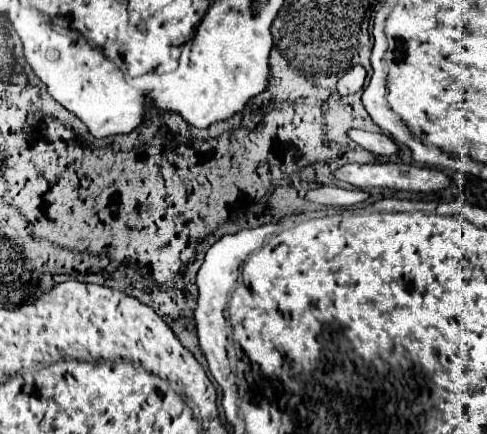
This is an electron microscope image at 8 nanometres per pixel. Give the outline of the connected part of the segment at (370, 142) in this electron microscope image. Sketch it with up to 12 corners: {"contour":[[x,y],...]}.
{"contour":[[348,130],[362,148],[380,156],[392,156],[396,144],[380,132]]}

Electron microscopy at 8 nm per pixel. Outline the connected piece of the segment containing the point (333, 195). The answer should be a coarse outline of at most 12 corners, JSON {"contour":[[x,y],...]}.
{"contour":[[338,186],[308,190],[314,204],[350,208],[366,200],[362,190]]}

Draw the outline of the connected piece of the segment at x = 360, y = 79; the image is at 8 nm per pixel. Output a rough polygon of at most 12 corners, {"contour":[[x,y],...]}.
{"contour":[[354,66],[338,80],[338,94],[350,96],[362,90],[366,70]]}

